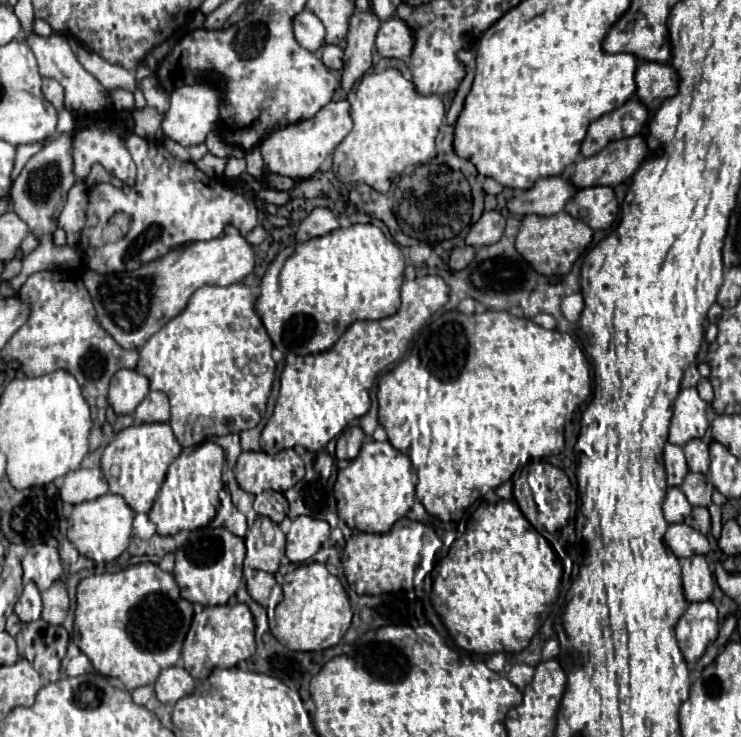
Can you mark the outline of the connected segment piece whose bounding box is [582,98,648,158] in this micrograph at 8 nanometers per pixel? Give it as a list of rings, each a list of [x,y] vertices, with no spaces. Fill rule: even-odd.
[[[630,98],[620,108],[600,116],[588,128],[588,134],[582,142],[582,156],[598,154],[608,142],[640,134],[648,122],[648,110],[638,98]]]

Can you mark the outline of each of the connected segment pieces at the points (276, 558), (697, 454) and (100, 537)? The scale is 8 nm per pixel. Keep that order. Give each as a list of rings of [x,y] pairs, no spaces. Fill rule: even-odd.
[[[260,516],[254,526],[246,532],[246,560],[244,566],[254,570],[264,570],[274,574],[284,556],[286,536],[280,526],[270,522],[266,516]]]
[[[690,440],[684,446],[684,454],[690,472],[702,472],[702,474],[708,472],[710,456],[708,456],[708,444],[704,440]]]
[[[106,494],[98,500],[88,500],[86,504],[76,504],[68,518],[68,540],[76,546],[80,554],[95,563],[116,560],[130,544],[132,538],[134,510],[118,494]]]

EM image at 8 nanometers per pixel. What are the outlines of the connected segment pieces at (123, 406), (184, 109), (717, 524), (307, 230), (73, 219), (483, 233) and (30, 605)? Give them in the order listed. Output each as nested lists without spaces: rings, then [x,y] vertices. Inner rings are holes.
[[[122,368],[112,376],[108,404],[114,408],[114,412],[118,416],[132,414],[136,410],[136,406],[146,398],[146,394],[148,394],[146,376],[138,374],[136,370]]]
[[[200,82],[200,84],[192,84],[192,86],[180,86],[172,92],[172,102],[170,102],[170,110],[166,114],[166,120],[162,124],[164,134],[168,138],[172,138],[174,142],[182,144],[182,146],[194,146],[194,144],[202,144],[208,136],[208,132],[212,128],[216,128],[218,124],[218,104],[220,104],[220,92],[214,84],[208,82]]]
[[[712,503],[709,507],[708,510],[710,512],[711,516],[711,535],[718,540],[721,534],[722,530],[722,512],[721,508],[714,503]]]
[[[314,208],[300,224],[298,228],[298,234],[296,234],[296,240],[298,242],[304,242],[304,240],[310,240],[310,238],[316,238],[316,236],[324,236],[332,230],[338,228],[338,220],[336,220],[336,214],[328,208]]]
[[[74,184],[67,194],[66,206],[58,218],[58,226],[68,234],[68,246],[76,246],[80,240],[80,232],[86,220],[88,194],[86,184]]]
[[[498,210],[484,212],[480,220],[470,228],[466,236],[466,244],[476,246],[476,248],[496,244],[504,232],[504,226],[506,226],[506,218]]]
[[[28,582],[24,586],[24,592],[22,592],[20,600],[16,602],[14,612],[18,614],[18,618],[22,622],[32,622],[32,620],[38,620],[40,618],[42,600],[40,600],[40,592],[38,592],[38,588],[36,588],[34,582]]]

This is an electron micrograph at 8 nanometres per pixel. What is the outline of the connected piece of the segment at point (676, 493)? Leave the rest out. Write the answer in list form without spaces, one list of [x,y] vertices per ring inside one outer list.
[[[668,488],[666,500],[664,500],[664,518],[668,520],[668,524],[676,524],[676,522],[684,522],[686,516],[690,516],[692,506],[686,500],[686,496],[680,492],[680,488]]]

